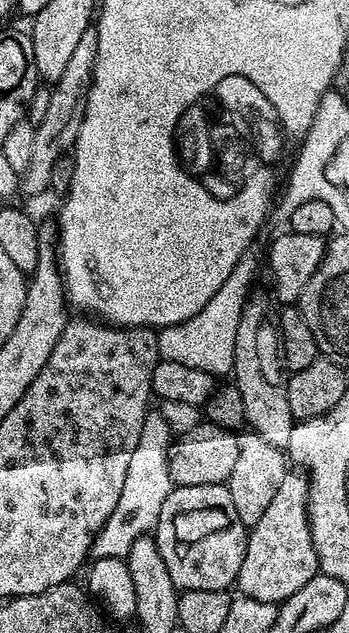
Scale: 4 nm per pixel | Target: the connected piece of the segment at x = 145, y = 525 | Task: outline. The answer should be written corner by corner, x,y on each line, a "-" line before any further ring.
159,418
145,419
138,446
130,458
130,470
126,470
126,482
118,498
118,506
94,538
91,555
95,559
127,557
130,546
139,536
149,535
162,514
162,502
172,493
173,483
168,469
168,447
172,444
174,433
167,422

